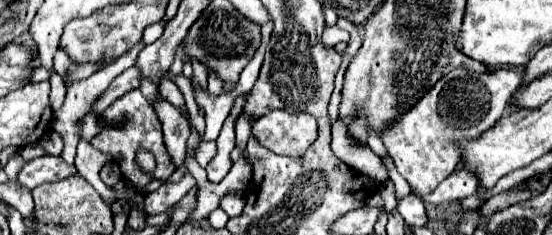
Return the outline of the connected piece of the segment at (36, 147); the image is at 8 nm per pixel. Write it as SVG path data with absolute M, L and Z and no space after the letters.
M28 144L20 149L21 156L24 158L24 162L28 162L32 158L44 156L46 154L45 150L38 144Z

